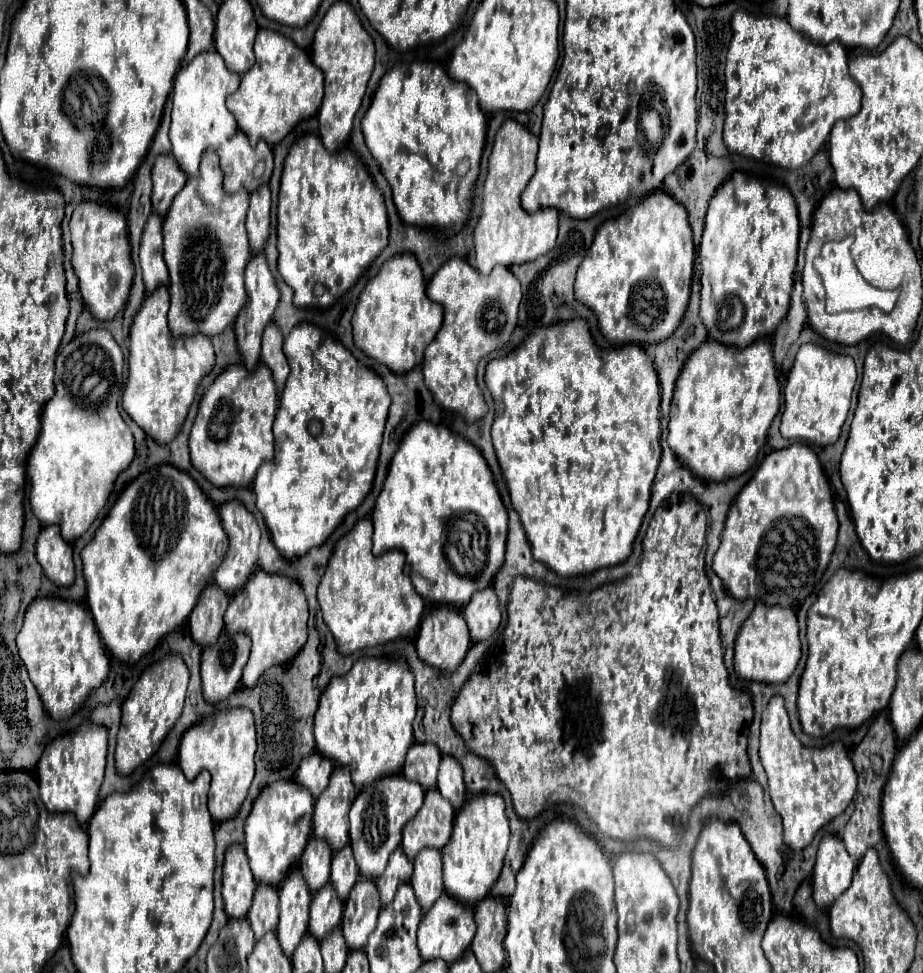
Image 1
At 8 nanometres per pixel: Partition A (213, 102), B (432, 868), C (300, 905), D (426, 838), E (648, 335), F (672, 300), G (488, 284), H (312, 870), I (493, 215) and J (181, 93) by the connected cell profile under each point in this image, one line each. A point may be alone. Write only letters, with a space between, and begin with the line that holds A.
A J
B
C
D
E F
G
H
I

